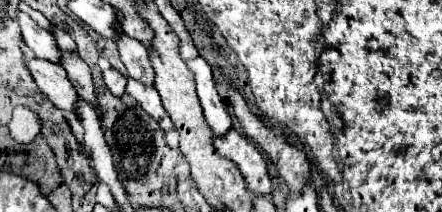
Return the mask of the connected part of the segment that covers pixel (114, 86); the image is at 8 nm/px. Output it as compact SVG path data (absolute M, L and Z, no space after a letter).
M113 68L103 70L103 80L105 80L107 88L113 92L113 96L123 96L125 86L127 86L127 78L121 72L117 72Z

